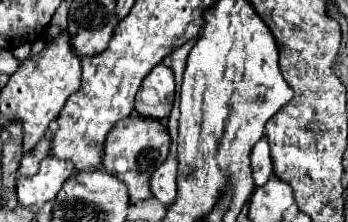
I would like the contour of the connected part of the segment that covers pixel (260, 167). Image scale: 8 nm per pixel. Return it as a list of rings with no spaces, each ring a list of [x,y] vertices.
[[[267,136],[261,138],[253,150],[251,150],[251,168],[253,168],[253,180],[257,186],[263,186],[267,178],[271,176],[271,156],[269,156],[269,142]]]

